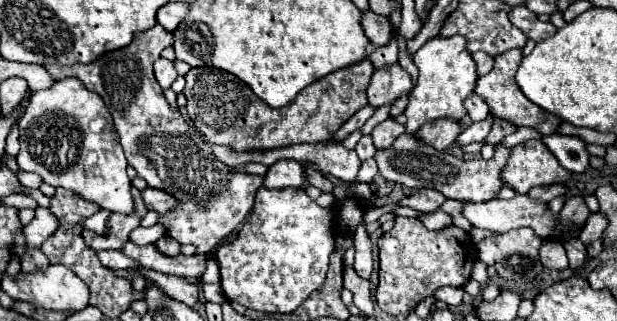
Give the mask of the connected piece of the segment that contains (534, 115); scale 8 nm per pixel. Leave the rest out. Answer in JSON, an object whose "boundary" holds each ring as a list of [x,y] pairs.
{"boundary":[[[511,49],[511,51],[505,51],[503,55],[495,57],[493,69],[487,75],[477,79],[475,93],[481,95],[487,101],[487,105],[489,105],[493,115],[497,115],[497,117],[501,117],[501,119],[505,119],[505,121],[509,121],[509,123],[513,123],[517,127],[531,127],[531,129],[535,129],[541,135],[553,135],[553,133],[557,133],[557,129],[561,125],[561,119],[551,115],[551,113],[547,113],[547,111],[543,111],[535,103],[531,103],[519,91],[519,85],[515,83],[515,71],[517,71],[521,59],[523,59],[523,53],[519,49]]]}

